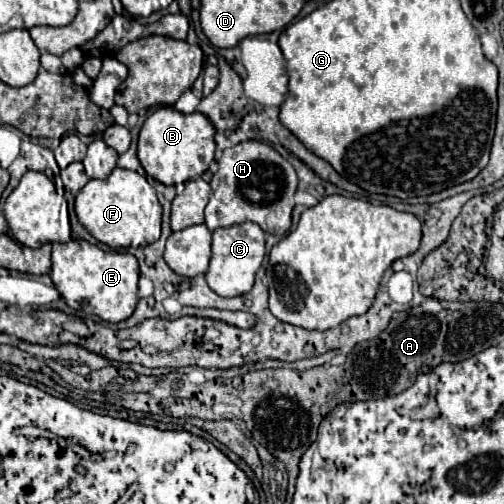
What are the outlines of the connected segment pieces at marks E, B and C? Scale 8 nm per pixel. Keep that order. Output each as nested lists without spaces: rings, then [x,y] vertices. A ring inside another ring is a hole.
[[[71,240],[71,242],[55,242],[53,244],[53,268],[51,280],[59,290],[61,298],[75,310],[83,310],[85,314],[95,314],[105,322],[121,322],[127,320],[139,302],[137,282],[139,282],[139,262],[129,252],[117,250],[101,250],[87,240]]]
[[[161,106],[141,126],[139,132],[139,160],[145,168],[147,176],[153,180],[177,186],[185,184],[187,180],[201,176],[215,158],[215,128],[211,126],[209,118],[201,112],[183,114],[171,106]]]
[[[239,224],[229,228],[219,228],[213,232],[213,256],[205,280],[213,292],[219,296],[243,296],[253,288],[255,272],[261,268],[265,258],[265,232],[251,224]]]

